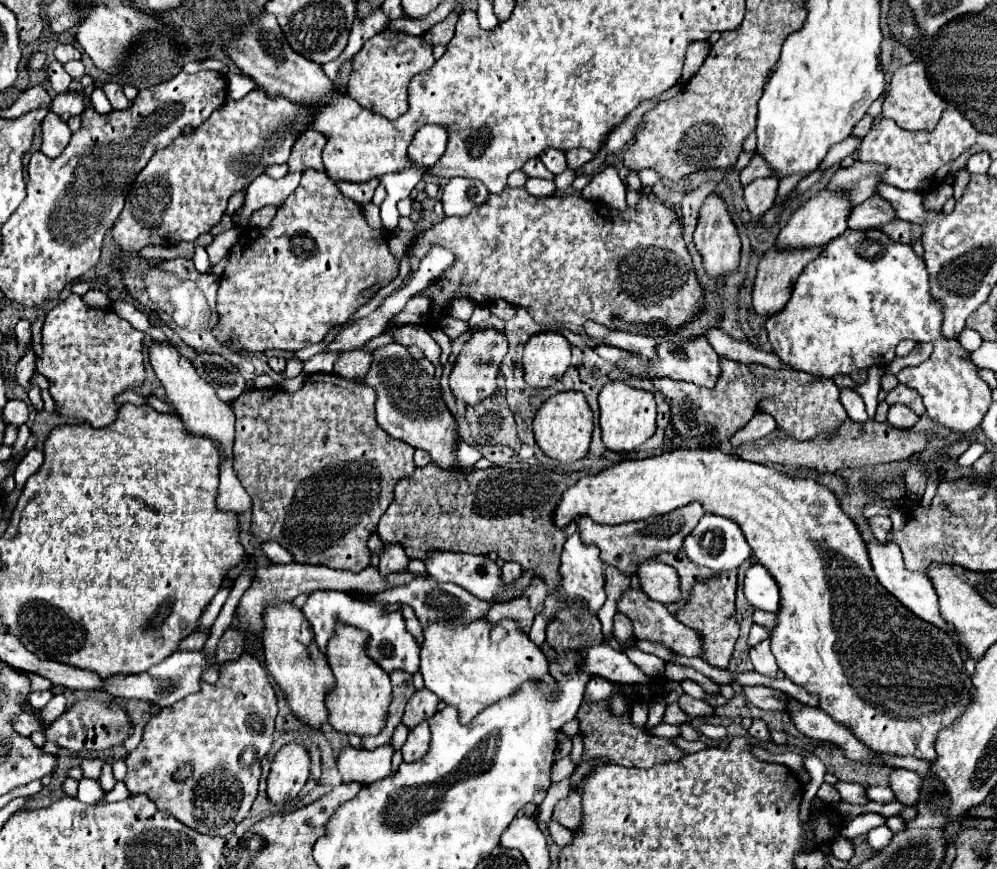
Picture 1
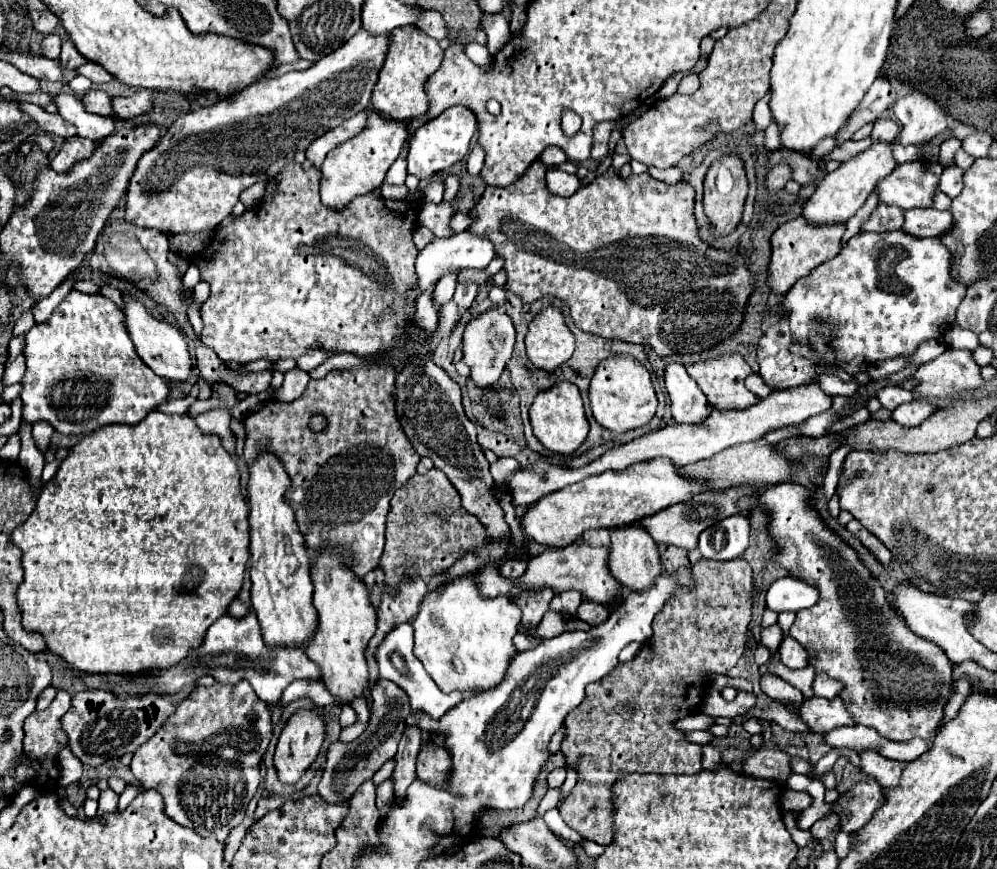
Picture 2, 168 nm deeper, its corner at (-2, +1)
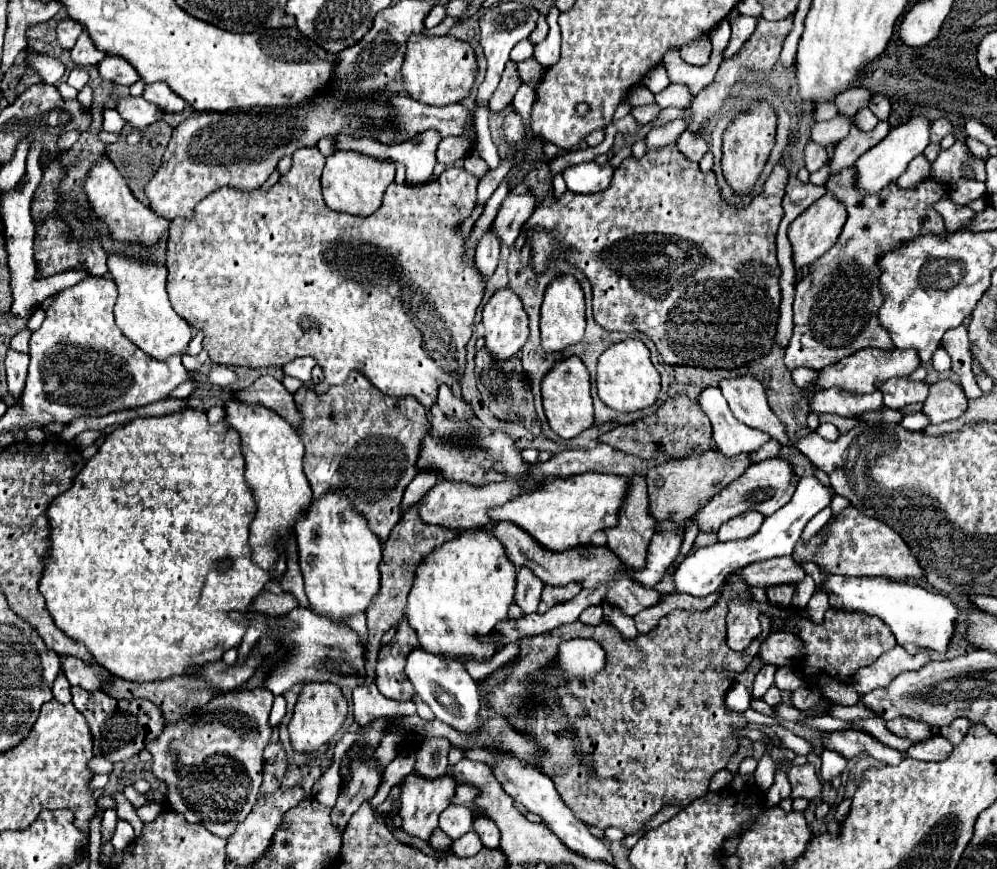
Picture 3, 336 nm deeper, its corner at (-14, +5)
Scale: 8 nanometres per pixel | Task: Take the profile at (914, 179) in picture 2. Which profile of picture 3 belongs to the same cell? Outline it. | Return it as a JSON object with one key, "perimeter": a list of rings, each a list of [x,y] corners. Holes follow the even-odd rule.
{"perimeter":[[[944,195],[940,201],[936,201],[934,209],[946,219],[946,229],[948,231],[958,231],[964,223],[968,223],[974,217],[972,209],[956,205],[948,195]]]}

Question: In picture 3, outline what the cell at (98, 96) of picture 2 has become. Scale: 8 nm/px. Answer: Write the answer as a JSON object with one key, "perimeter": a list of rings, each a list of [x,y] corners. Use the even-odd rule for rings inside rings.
{"perimeter":[[[124,97],[116,103],[116,111],[122,115],[122,119],[126,123],[130,123],[132,127],[146,127],[150,123],[156,123],[160,121],[162,117],[162,109],[154,103],[148,103],[144,101],[142,97]]]}

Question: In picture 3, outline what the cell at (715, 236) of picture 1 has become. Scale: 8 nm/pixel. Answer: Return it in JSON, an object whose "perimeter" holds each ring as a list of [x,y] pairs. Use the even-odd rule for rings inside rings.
{"perimeter":[[[754,103],[746,115],[740,115],[724,131],[722,171],[724,171],[726,183],[732,187],[734,195],[746,197],[754,189],[754,185],[768,161],[768,155],[774,147],[774,135],[776,135],[776,115],[774,115],[774,109],[766,103]]]}

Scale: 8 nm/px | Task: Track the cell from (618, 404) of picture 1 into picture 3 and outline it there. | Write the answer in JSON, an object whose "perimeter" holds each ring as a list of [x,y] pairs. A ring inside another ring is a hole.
{"perimeter":[[[626,339],[622,343],[616,343],[610,349],[606,349],[598,359],[598,375],[596,375],[598,397],[616,413],[646,411],[656,403],[660,387],[662,387],[660,373],[650,361],[650,351],[638,339]]]}

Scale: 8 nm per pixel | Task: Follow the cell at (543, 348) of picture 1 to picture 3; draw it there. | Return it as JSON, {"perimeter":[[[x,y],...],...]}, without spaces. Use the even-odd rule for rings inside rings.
{"perimeter":[[[570,275],[556,279],[548,285],[542,303],[542,317],[540,317],[540,331],[542,331],[542,347],[546,353],[562,353],[566,347],[576,345],[584,337],[584,293],[578,281]]]}

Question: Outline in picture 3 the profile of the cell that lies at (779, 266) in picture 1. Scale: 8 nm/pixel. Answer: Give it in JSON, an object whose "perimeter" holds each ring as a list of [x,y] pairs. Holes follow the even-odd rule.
{"perimeter":[[[822,195],[804,213],[800,213],[788,227],[788,237],[792,243],[792,255],[794,255],[794,267],[796,269],[810,267],[814,261],[818,261],[822,255],[826,255],[838,241],[838,235],[840,235],[844,223],[846,223],[846,209],[832,195]]]}

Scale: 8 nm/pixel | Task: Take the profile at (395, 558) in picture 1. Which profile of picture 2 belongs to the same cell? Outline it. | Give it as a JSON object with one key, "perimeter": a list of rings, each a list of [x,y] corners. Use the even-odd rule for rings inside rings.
{"perimeter":[[[422,579],[414,581],[402,581],[398,597],[382,597],[380,611],[378,611],[378,629],[374,639],[370,639],[370,647],[366,655],[370,655],[370,685],[378,683],[378,661],[374,651],[378,649],[378,643],[386,637],[386,631],[398,623],[410,623],[418,615],[418,605],[422,603],[426,595],[426,583]]]}

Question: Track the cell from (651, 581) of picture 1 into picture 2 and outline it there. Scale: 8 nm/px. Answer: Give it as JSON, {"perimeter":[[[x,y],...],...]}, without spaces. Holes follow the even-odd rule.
{"perimeter":[[[622,527],[610,531],[610,573],[620,579],[622,585],[626,585],[630,591],[642,591],[654,583],[654,579],[662,573],[660,567],[660,555],[654,539],[650,539],[650,533],[644,531],[644,527]]]}

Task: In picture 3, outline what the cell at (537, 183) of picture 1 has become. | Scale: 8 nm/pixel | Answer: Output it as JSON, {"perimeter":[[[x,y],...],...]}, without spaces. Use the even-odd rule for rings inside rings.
{"perimeter":[[[578,163],[564,169],[566,187],[572,193],[598,193],[604,191],[610,183],[610,175],[614,169],[610,165],[596,165],[592,163]]]}

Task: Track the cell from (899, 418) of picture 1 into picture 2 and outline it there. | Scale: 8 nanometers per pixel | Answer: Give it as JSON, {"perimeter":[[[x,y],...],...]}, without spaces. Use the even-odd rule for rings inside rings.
{"perimeter":[[[916,397],[914,401],[900,405],[896,411],[892,411],[892,419],[904,427],[916,427],[924,419],[928,419],[934,413],[934,405],[930,405],[926,399]]]}

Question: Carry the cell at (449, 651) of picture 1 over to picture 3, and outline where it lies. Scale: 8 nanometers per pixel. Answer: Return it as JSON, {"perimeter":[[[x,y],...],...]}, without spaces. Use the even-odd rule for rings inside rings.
{"perimeter":[[[476,529],[464,531],[458,539],[448,541],[442,549],[434,551],[426,561],[420,563],[404,615],[408,617],[410,627],[416,629],[424,651],[444,659],[446,663],[488,663],[500,651],[500,645],[492,639],[492,633],[496,625],[510,621],[508,611],[512,605],[516,605],[516,567],[504,555],[498,539],[486,533],[486,529]]]}

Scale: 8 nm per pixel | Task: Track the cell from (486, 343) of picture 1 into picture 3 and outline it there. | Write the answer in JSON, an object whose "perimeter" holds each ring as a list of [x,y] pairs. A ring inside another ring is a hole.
{"perimeter":[[[502,289],[484,305],[484,347],[494,361],[514,357],[528,339],[528,317],[514,291]]]}

